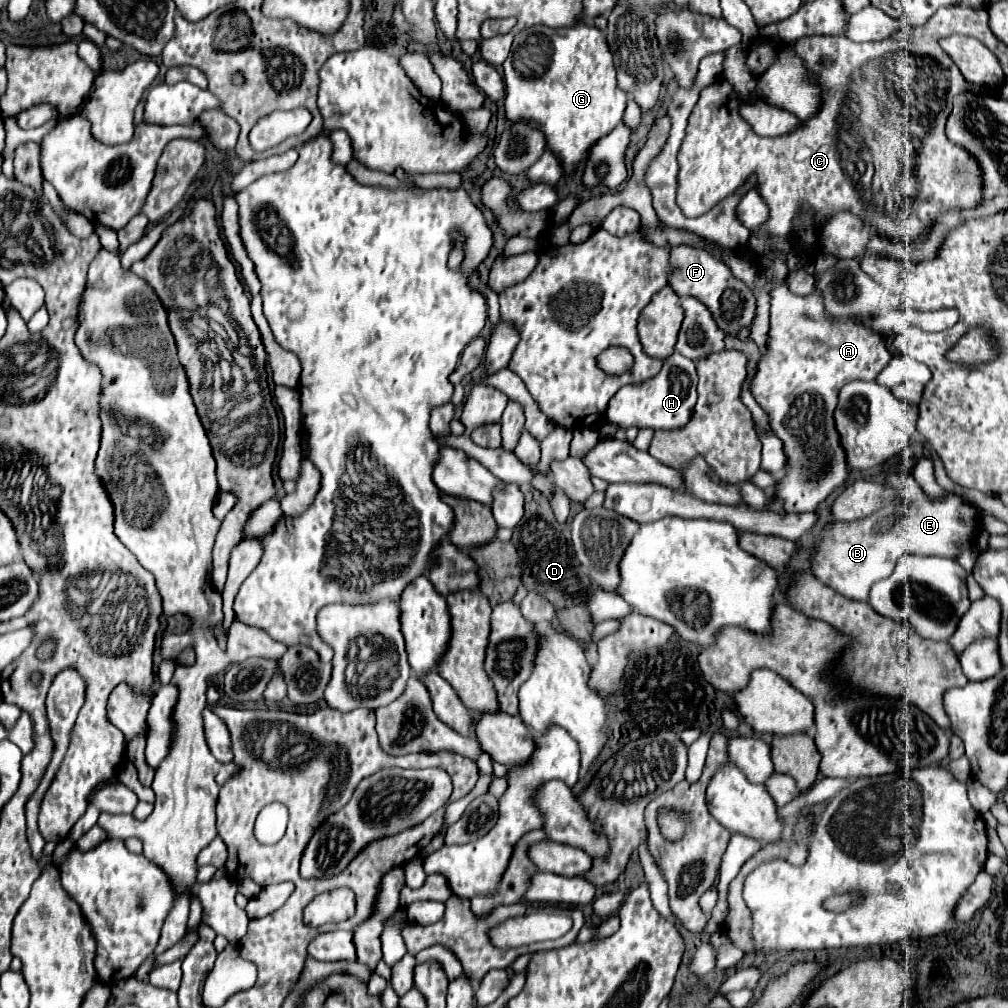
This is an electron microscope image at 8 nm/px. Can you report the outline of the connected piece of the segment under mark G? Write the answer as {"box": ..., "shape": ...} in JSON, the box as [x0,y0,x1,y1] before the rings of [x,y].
{"box":[503,23,627,173],"shape":[[[575,23],[571,27],[551,29],[545,25],[535,25],[519,35],[515,35],[511,53],[503,63],[503,79],[507,87],[505,113],[511,123],[533,123],[543,125],[543,135],[547,149],[559,159],[563,173],[573,173],[583,161],[589,159],[589,149],[607,133],[611,133],[623,117],[627,95],[617,87],[613,57],[609,53],[605,33],[589,27],[585,23]]]}

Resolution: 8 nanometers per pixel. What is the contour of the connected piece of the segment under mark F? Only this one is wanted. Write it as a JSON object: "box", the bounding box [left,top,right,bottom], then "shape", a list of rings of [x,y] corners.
{"box":[669,245,757,335],"shape":[[[679,245],[679,247],[671,247],[669,263],[671,263],[669,287],[679,297],[685,295],[697,297],[713,313],[713,319],[721,331],[735,335],[739,329],[751,327],[757,313],[755,293],[743,281],[737,281],[737,277],[733,277],[731,269],[721,259],[709,255],[703,249]]]}

